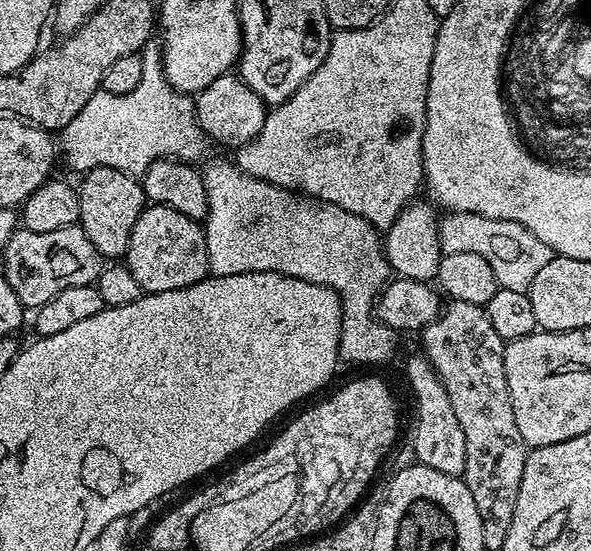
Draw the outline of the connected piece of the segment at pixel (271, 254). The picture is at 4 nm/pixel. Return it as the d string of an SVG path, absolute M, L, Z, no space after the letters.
M216 159L213 163L205 162L202 167L204 184L206 185L206 205L208 206L208 215L202 220L204 236L206 237L206 253L208 254L208 270L212 275L233 275L234 273L250 273L251 271L273 271L282 273L290 277L298 277L302 281L311 283L324 283L330 289L334 289L340 298L340 308L342 309L342 333L340 334L340 359L346 361L349 359L352 363L384 363L396 351L397 332L392 328L381 323L376 317L376 301L380 298L381 291L385 285L390 282L390 268L388 259L384 256L382 246L382 235L377 228L370 225L362 217L350 213L333 203L327 203L321 199L313 199L310 195L301 195L295 191L287 191L284 187L279 187L273 183L262 181L253 175L245 175L235 162L224 159Z

